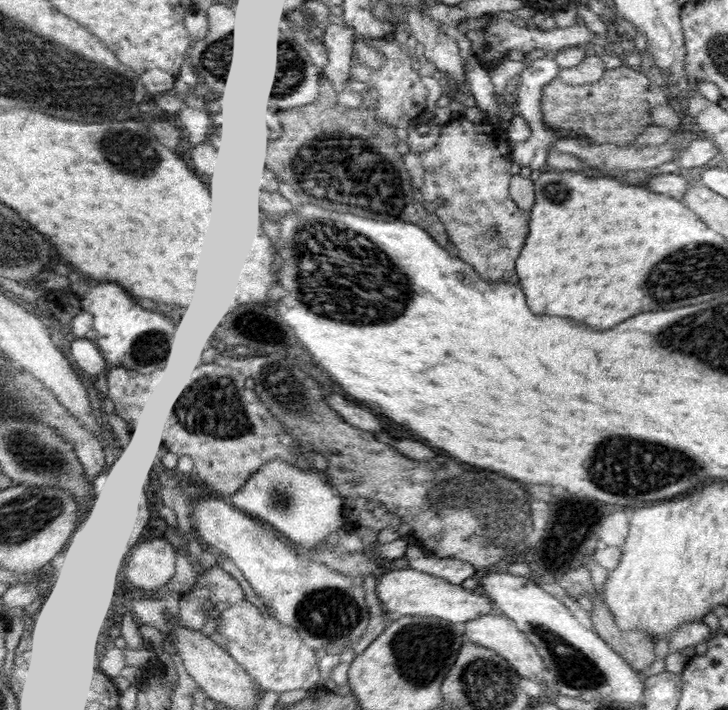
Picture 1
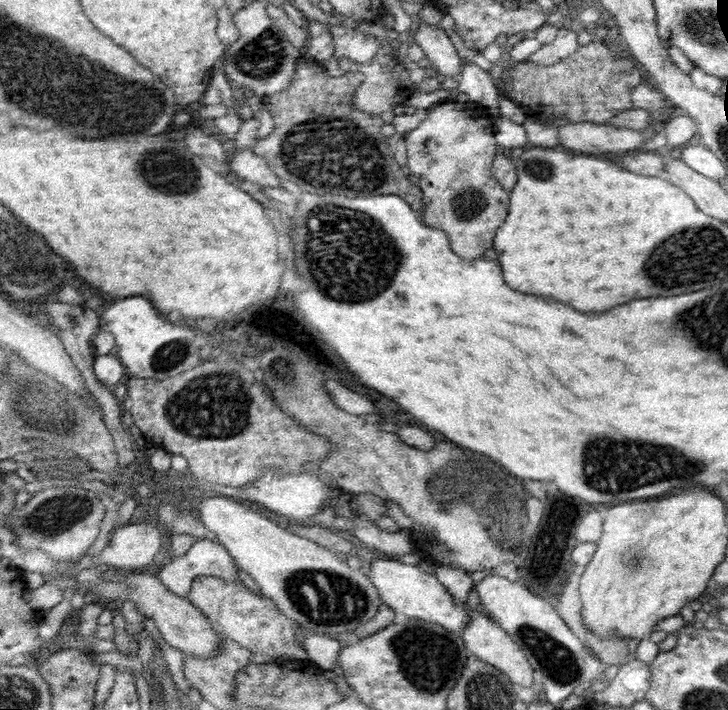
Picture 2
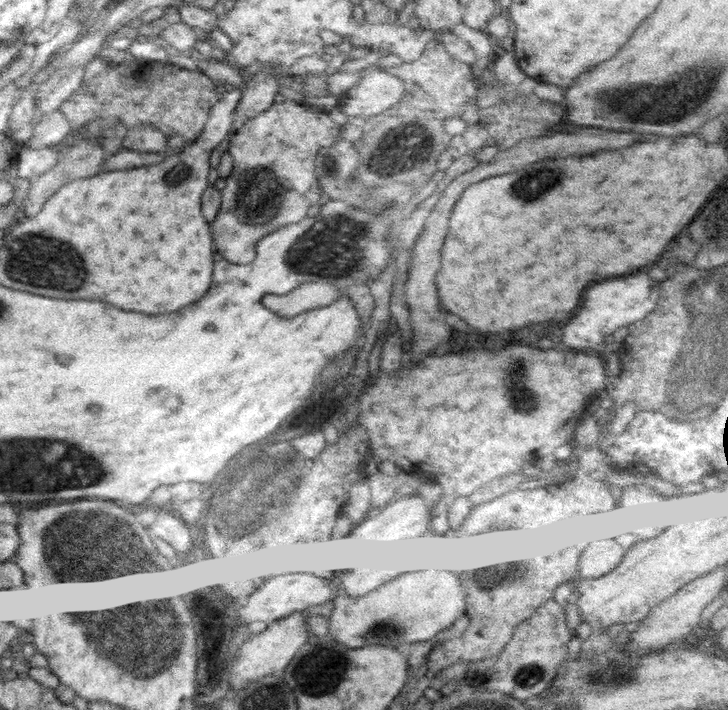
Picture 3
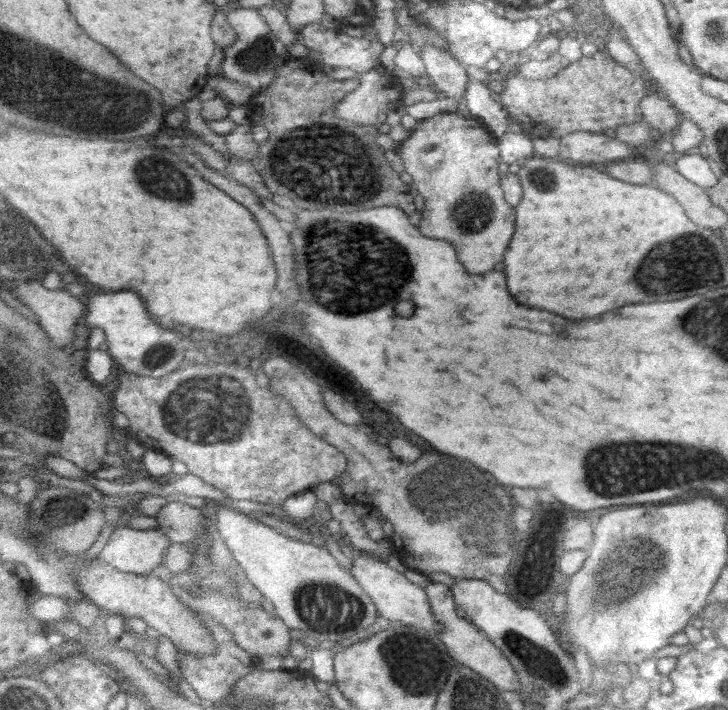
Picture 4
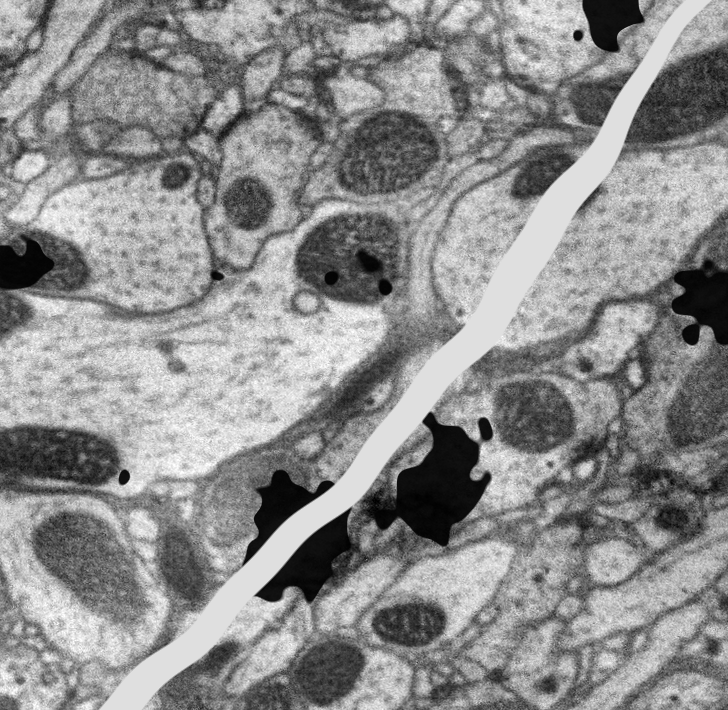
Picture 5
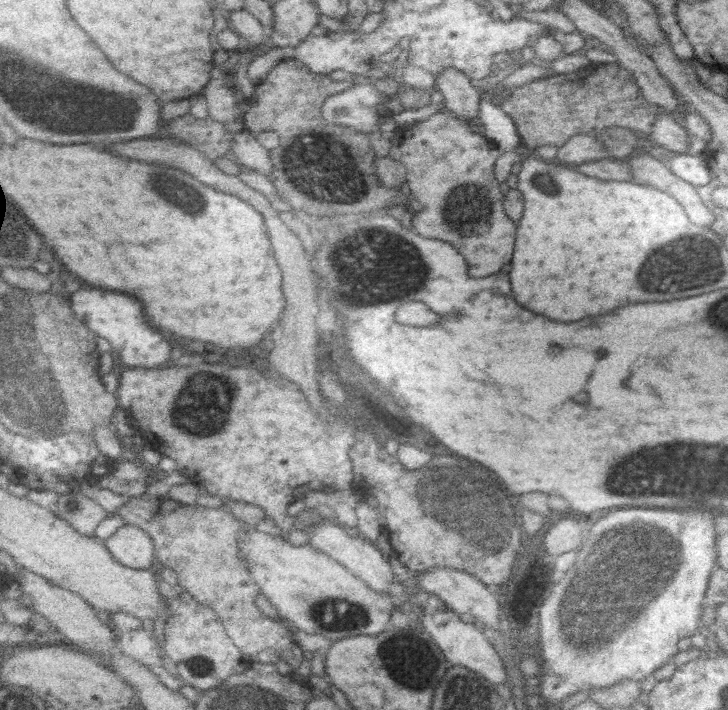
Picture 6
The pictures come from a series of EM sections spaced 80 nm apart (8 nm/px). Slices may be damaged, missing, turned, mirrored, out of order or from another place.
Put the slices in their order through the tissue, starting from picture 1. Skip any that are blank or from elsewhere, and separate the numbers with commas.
1, 2, 4, 5, 6, 3

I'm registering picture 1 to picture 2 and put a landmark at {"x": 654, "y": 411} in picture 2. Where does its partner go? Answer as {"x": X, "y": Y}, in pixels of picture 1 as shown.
{"x": 670, "y": 415}

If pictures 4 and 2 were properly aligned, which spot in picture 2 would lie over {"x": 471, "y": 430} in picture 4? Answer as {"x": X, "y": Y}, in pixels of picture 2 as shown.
{"x": 490, "y": 423}

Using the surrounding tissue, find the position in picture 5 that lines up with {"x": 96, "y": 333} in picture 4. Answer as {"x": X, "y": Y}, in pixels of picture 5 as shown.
{"x": 642, "y": 341}

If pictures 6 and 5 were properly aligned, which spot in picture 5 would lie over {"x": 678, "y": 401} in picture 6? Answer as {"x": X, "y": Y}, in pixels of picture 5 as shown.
{"x": 35, "y": 389}

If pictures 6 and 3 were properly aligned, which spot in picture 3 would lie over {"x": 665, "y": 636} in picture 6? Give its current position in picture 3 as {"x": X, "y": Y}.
{"x": 64, "y": 651}

